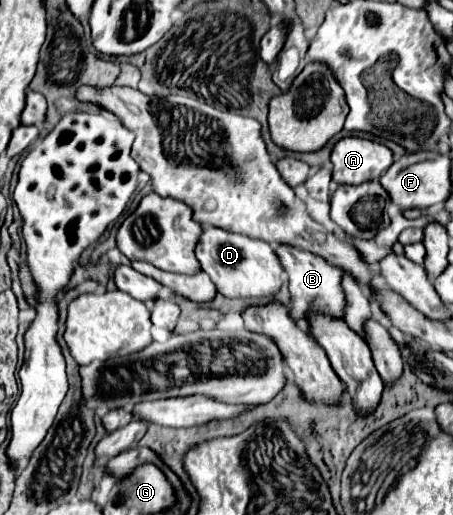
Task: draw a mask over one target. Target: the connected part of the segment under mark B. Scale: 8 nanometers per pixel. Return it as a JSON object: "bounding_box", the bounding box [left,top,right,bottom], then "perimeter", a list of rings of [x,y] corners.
{"bounding_box":[275,245,345,329],"perimeter":[[[277,245],[275,249],[287,277],[289,277],[289,291],[293,297],[293,311],[291,317],[295,317],[295,321],[299,321],[305,329],[307,329],[307,321],[305,321],[305,313],[307,309],[319,309],[323,313],[335,313],[335,317],[343,317],[343,305],[345,305],[345,297],[343,297],[343,289],[341,289],[341,269],[335,265],[329,265],[323,257],[305,251],[301,247],[295,245]]]}

